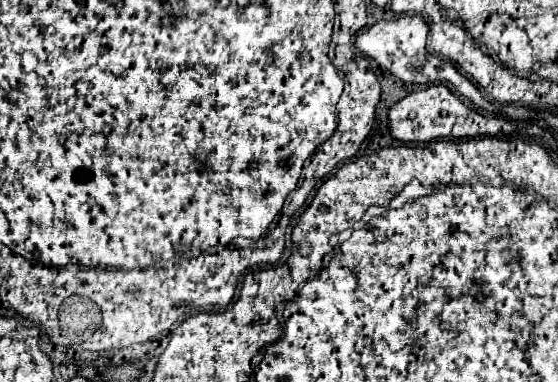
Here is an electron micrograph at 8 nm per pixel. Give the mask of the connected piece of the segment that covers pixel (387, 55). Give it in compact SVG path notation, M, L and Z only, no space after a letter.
M399 17L399 19L379 19L373 27L363 31L357 37L357 49L365 55L373 57L379 65L383 65L387 71L391 71L395 77L399 77L405 83L419 83L419 85L431 85L431 77L439 77L439 61L431 61L431 55L425 49L425 39L429 33L429 25L423 17Z

